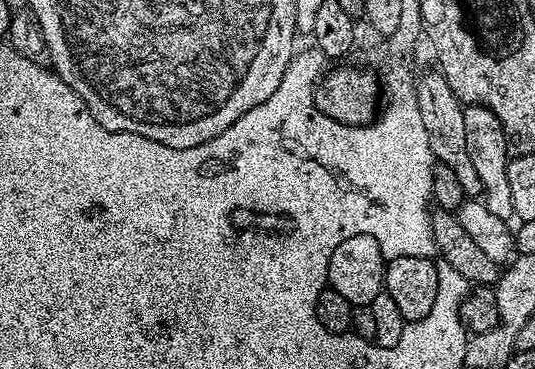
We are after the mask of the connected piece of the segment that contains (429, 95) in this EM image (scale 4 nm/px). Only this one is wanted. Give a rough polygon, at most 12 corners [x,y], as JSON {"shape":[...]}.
{"shape":[[440,70],[416,77],[433,159],[466,197],[483,184],[467,150],[465,108]]}

